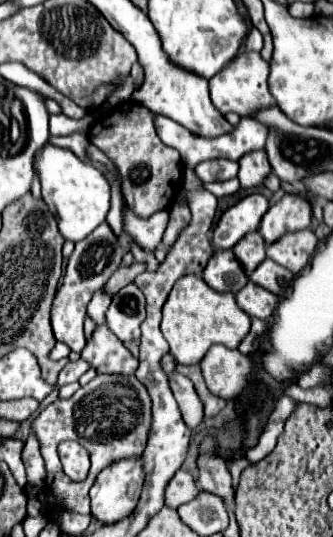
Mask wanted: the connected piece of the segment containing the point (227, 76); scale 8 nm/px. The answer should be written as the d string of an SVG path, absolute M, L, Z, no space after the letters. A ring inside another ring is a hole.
M244 51L236 55L230 63L226 63L212 79L210 79L210 99L214 107L226 115L230 111L238 115L252 115L260 107L274 105L274 97L268 91L268 63L256 51Z

